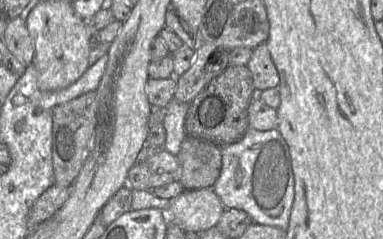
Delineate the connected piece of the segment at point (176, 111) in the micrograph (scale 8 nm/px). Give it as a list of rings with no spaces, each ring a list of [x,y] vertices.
[[[173,98],[165,107],[163,125],[166,131],[166,139],[163,149],[176,156],[181,144],[186,137],[185,119],[190,103]]]

